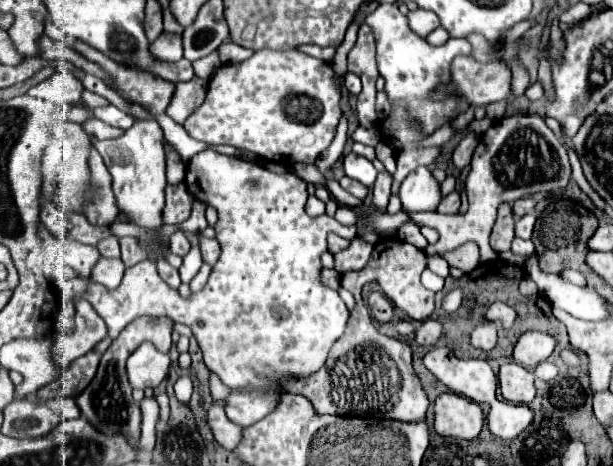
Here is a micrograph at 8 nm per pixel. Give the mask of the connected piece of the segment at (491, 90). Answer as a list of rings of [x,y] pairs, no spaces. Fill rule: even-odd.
[[[456,56],[452,66],[450,66],[450,80],[446,84],[438,84],[432,90],[430,100],[442,102],[442,100],[448,100],[448,98],[460,98],[468,106],[486,106],[486,104],[500,102],[500,100],[508,98],[508,94],[510,94],[510,78],[512,78],[510,68],[502,60],[492,62],[492,64],[480,64],[470,56]]]

